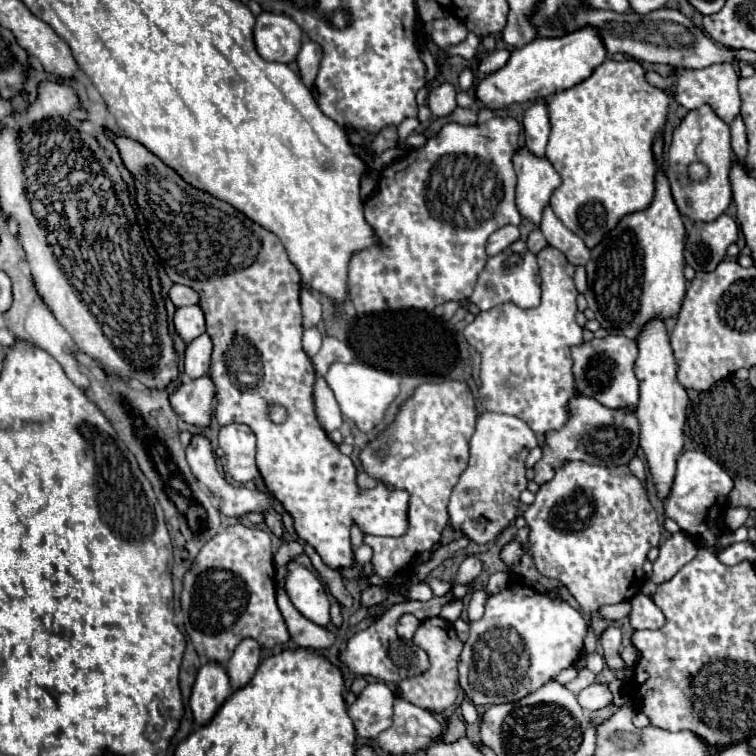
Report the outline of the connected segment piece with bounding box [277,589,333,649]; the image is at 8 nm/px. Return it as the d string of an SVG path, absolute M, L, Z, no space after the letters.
M277 589L277 605L289 625L289 635L297 647L305 649L327 649L333 643L333 633L307 621L289 601L283 589Z

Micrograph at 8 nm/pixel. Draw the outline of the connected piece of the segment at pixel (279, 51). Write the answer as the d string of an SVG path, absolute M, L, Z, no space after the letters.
M263 11L257 17L255 45L259 49L259 55L267 61L291 63L297 57L301 39L303 31L287 15L275 15Z

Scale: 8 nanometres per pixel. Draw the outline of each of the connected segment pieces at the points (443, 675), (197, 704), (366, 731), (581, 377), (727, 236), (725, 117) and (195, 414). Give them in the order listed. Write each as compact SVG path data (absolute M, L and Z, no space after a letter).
M433 617L421 621L419 629L415 631L413 643L419 645L429 655L429 669L417 677L407 677L405 683L397 683L397 695L417 707L423 707L433 713L443 713L455 705L457 699L457 661L463 649L453 625L443 621L441 617Z
M205 663L195 679L191 693L191 711L197 725L207 725L217 709L233 693L225 669L217 663Z
M369 683L353 705L349 705L349 717L359 737L375 739L381 731L391 727L395 693L385 683Z
M603 337L581 343L571 349L573 357L573 377L575 387L581 395L599 401L609 409L637 409L639 401L639 381L635 377L635 359L637 359L637 343L627 337Z
M727 215L711 223L695 223L687 235L685 263L695 271L711 273L725 259L727 247L737 243L737 237L739 227Z
M717 63L717 65L709 65L705 69L679 67L679 69L675 69L673 75L675 75L675 93L673 93L673 97L687 111L697 109L701 105L709 105L717 113L717 117L725 123L731 123L739 115L739 109L741 109L739 91L737 91L739 75L737 75L737 71L733 69L731 63Z
M199 377L197 383L183 383L171 397L173 411L189 425L209 427L213 413L215 383L211 377Z

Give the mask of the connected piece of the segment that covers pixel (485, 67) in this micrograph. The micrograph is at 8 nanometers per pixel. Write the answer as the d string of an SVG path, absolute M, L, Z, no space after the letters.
M497 49L497 51L489 53L489 55L479 63L479 69L481 69L483 73L495 73L495 71L499 71L499 69L509 61L509 57L511 57L511 53L509 53L507 49Z

